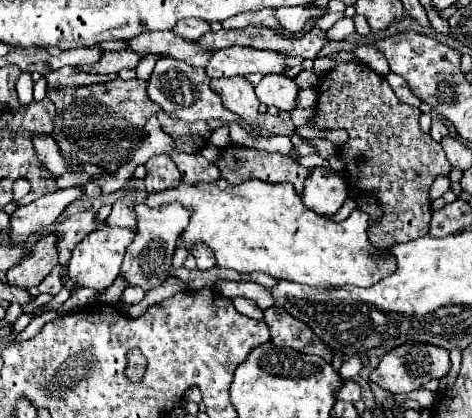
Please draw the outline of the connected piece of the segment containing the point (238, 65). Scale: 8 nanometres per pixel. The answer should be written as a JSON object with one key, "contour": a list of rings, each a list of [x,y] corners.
{"contour":[[[226,47],[212,51],[206,63],[208,77],[232,77],[248,73],[282,73],[284,59],[274,51],[260,51],[250,47]]]}

